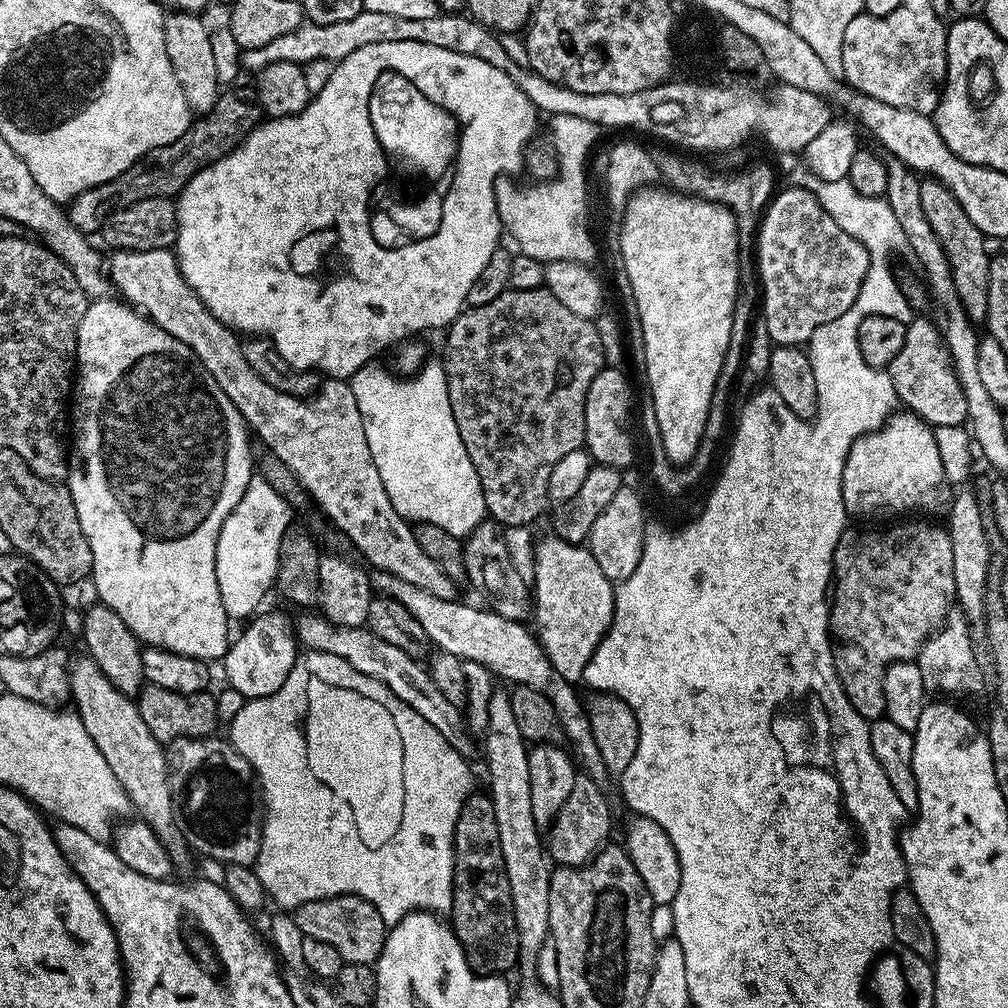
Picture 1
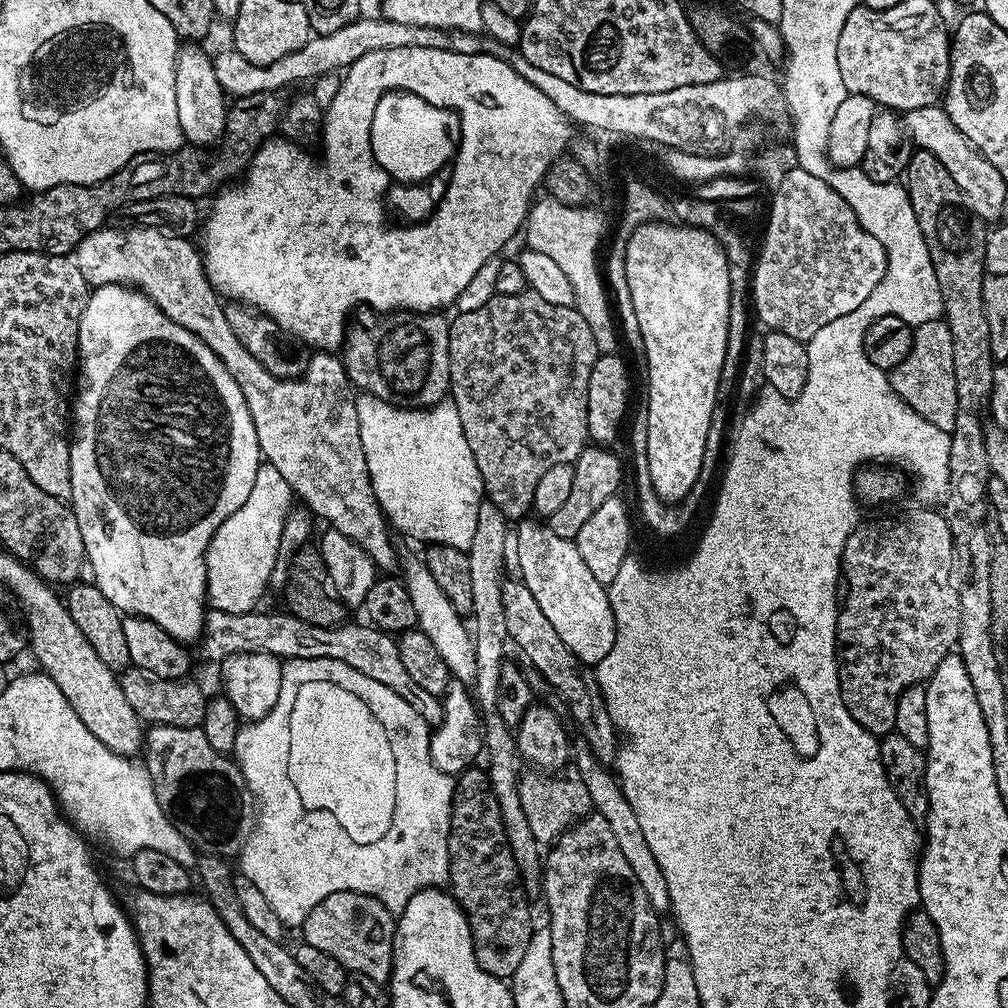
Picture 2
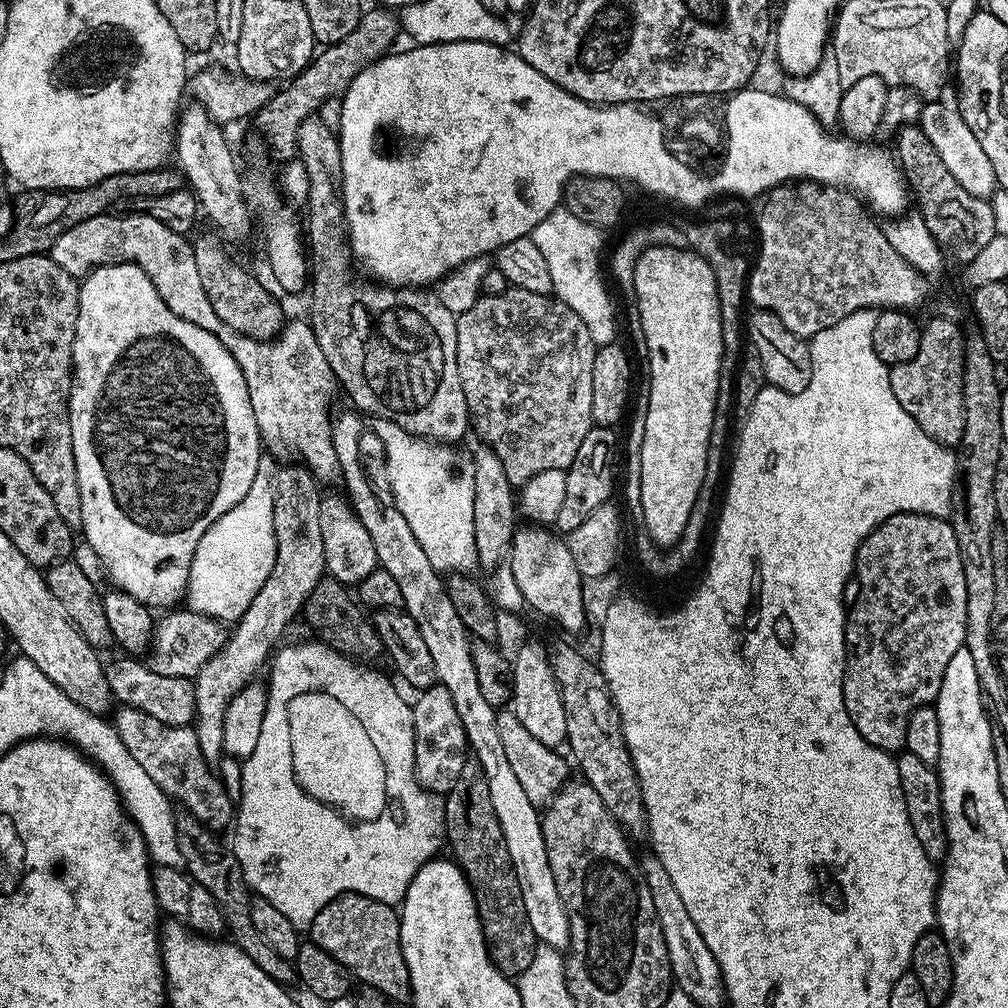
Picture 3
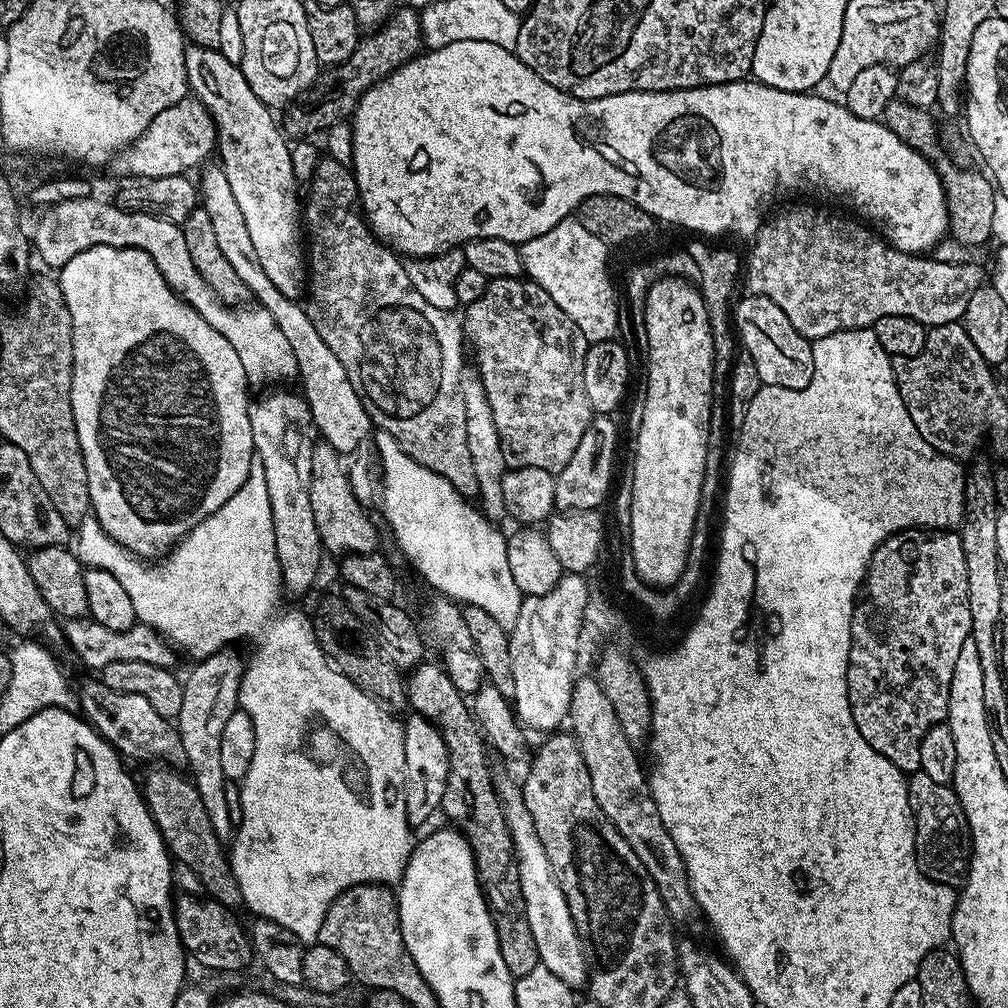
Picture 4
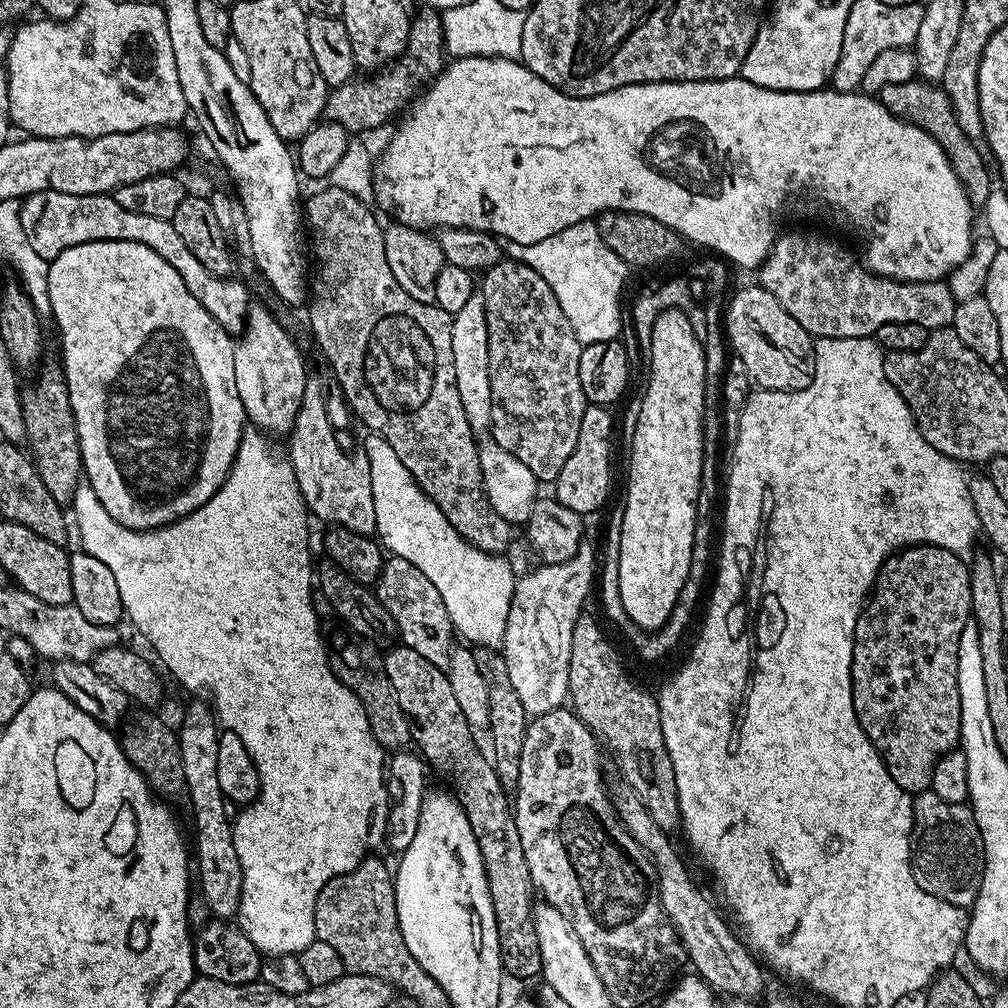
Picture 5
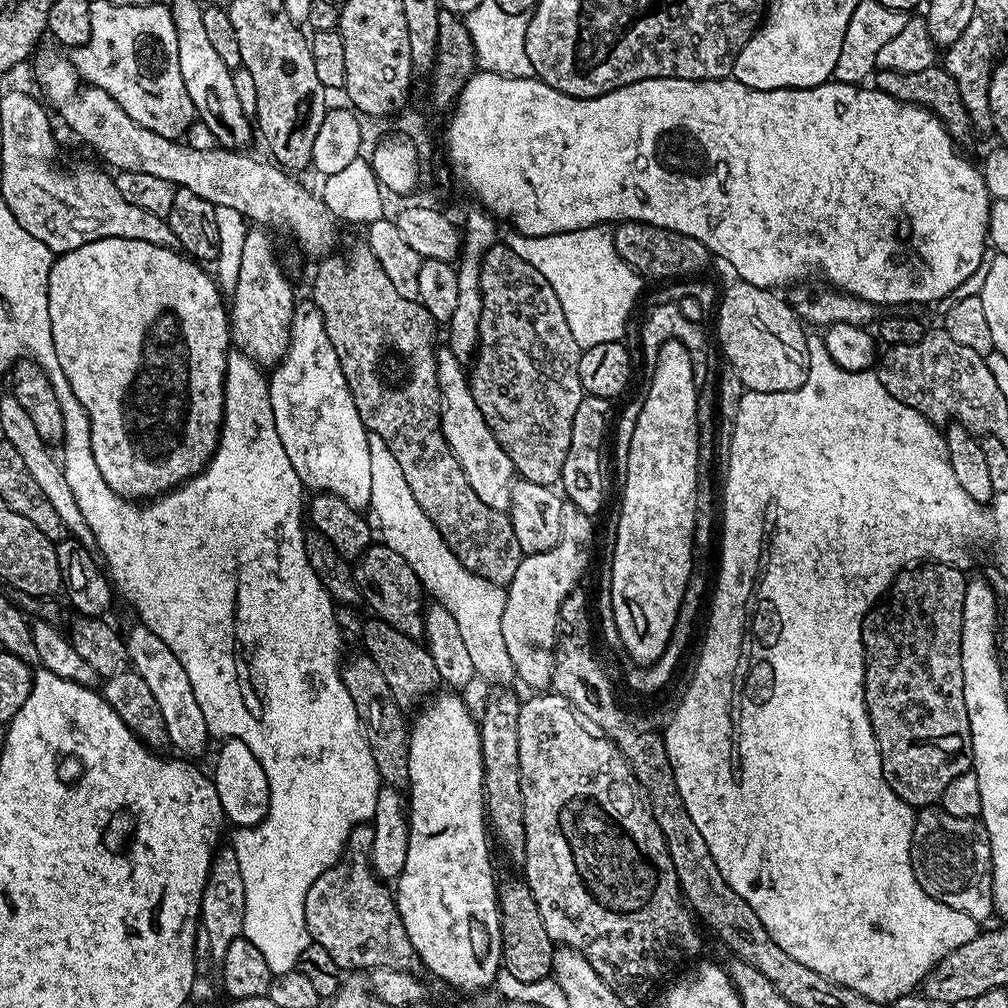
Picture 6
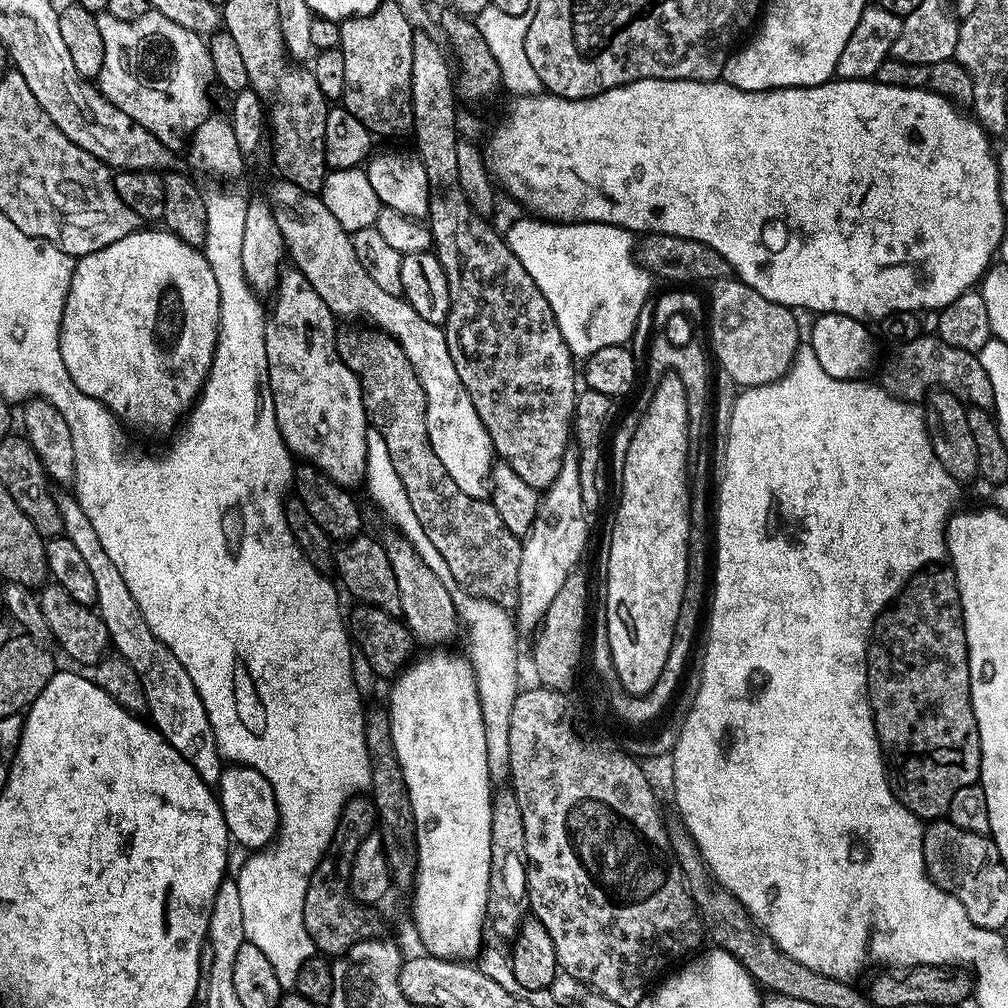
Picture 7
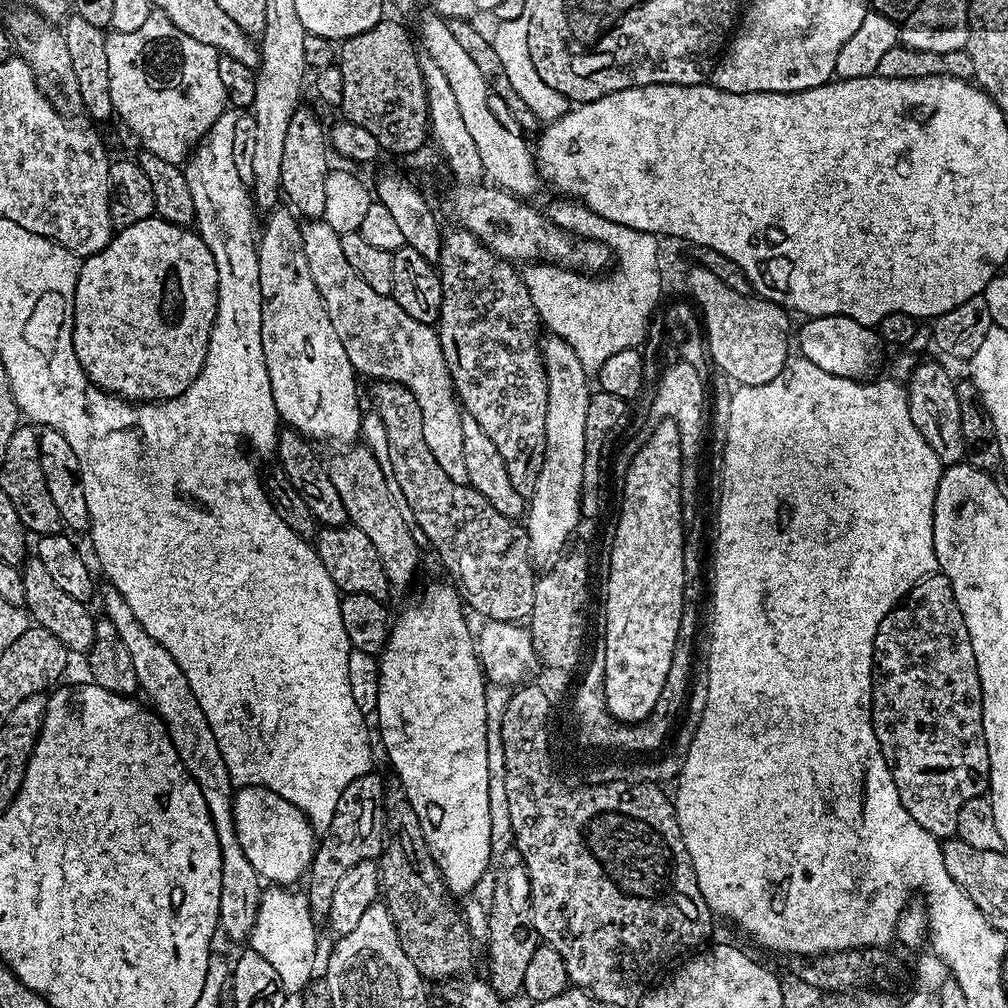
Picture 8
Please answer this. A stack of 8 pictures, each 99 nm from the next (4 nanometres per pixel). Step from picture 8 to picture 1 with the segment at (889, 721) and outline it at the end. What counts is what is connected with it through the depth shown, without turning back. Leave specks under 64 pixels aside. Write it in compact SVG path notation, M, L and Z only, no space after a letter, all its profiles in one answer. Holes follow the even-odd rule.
M908 518L903 522L868 522L865 528L845 527L838 538L838 546L834 550L832 559L832 575L834 577L834 591L830 596L830 611L828 613L828 634L832 646L832 661L834 670L838 674L838 682L854 710L866 721L881 719L884 716L884 695L882 694L882 678L886 670L898 660L915 661L920 655L920 648L929 635L937 628L945 627L946 621L953 611L956 600L954 586L954 550L950 550L950 534L947 527L936 524L927 524L924 518Z

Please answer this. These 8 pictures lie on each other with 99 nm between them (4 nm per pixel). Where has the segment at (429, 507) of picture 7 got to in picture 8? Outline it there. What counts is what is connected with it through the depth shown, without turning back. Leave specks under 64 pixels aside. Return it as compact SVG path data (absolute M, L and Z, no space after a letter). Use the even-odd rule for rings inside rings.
M376 382L371 386L373 387L371 407L382 418L382 426L386 426L386 442L390 446L392 467L391 479L394 481L395 491L403 507L410 513L419 535L423 539L425 536L432 543L432 548L440 555L445 570L462 589L465 605L471 611L473 608L480 618L527 621L532 615L537 582L537 577L532 576L534 565L528 552L527 531L517 521L507 520L505 516L498 514L498 510L494 510L494 506L490 506L490 502L486 502L486 498L482 498L482 494L475 492L471 486L454 482L454 478L450 478L450 474L446 474L446 470L442 470L442 466L434 462L434 454L430 454L426 438L422 438L422 410L418 410L418 402L414 394L410 394L410 390L406 390L400 384L387 382Z

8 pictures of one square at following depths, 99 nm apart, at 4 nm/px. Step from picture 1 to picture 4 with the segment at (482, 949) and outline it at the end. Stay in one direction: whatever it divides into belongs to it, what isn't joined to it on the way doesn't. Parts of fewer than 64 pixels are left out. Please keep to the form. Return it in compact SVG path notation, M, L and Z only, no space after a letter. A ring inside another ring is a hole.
M421 662L411 669L406 680L406 704L409 709L412 707L413 713L431 720L432 725L442 734L442 742L446 742L448 781L442 812L448 815L447 823L461 832L470 846L476 863L476 877L480 889L484 891L484 900L498 934L502 962L506 962L506 970L510 970L512 977L517 978L530 973L541 962L538 946L534 946L530 922L526 922L522 882L518 882L516 851L496 793L494 771L488 765L488 754L484 750L486 741L472 716L465 693L457 690L454 682L450 682L448 673L439 663L428 663Z

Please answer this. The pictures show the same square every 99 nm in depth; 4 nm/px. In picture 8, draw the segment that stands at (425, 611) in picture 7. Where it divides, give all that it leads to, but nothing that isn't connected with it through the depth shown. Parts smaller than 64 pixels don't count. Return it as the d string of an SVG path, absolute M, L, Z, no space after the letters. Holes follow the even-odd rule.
M356 442L345 448L348 448L345 452L340 452L332 461L327 461L330 482L334 482L334 487L342 498L342 506L346 506L351 527L362 530L362 534L374 542L378 558L382 558L382 566L388 575L389 585L408 584L412 580L412 572L420 568L417 533L410 527L409 517L394 495L390 477L382 474L382 466L378 466L378 458L374 458L367 444Z

